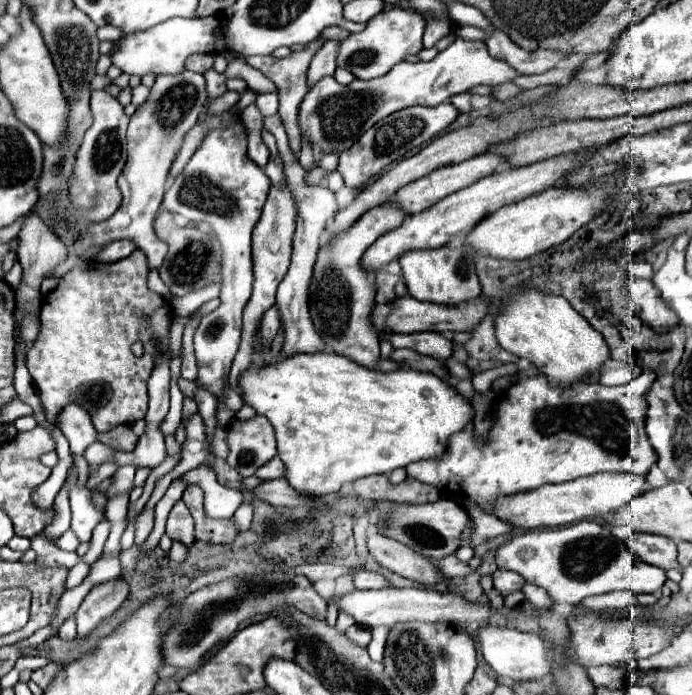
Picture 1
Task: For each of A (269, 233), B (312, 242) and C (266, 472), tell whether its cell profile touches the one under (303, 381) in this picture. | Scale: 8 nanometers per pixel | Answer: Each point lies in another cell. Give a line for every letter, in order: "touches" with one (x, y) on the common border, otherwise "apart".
A: touches (238, 376)
B: touches (303, 352)
C: touches (283, 464)

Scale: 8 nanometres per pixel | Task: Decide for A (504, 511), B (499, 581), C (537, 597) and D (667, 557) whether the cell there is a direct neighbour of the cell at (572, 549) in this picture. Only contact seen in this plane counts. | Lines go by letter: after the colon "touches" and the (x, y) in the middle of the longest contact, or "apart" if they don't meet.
A: touches (558, 526)
B: touches (515, 572)
C: touches (544, 589)
D: touches (641, 559)

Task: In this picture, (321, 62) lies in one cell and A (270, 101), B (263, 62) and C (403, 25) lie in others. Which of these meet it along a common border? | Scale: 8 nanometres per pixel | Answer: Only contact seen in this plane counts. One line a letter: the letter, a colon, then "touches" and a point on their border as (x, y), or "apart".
A: apart
B: touches (309, 65)
C: touches (337, 54)

